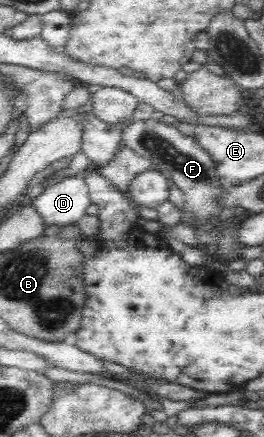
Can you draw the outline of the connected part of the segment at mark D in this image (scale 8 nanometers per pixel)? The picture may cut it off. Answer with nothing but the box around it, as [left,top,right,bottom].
[31,176,91,225]

